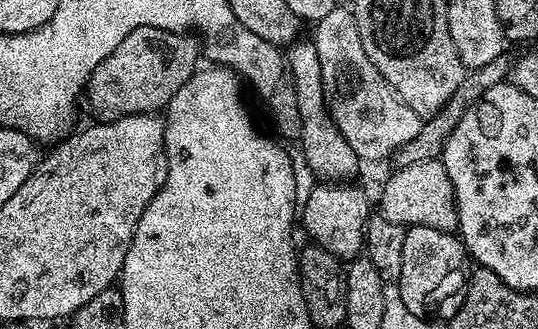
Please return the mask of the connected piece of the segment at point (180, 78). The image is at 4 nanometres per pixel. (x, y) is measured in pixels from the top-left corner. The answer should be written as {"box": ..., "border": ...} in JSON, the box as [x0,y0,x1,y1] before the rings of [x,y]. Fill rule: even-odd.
{"box":[86,28,202,121],"border":[[[139,28],[126,38],[88,75],[86,100],[97,121],[117,120],[147,112],[159,113],[178,90],[197,71],[196,59],[201,59],[202,48],[192,34],[167,32],[161,28]]]}

